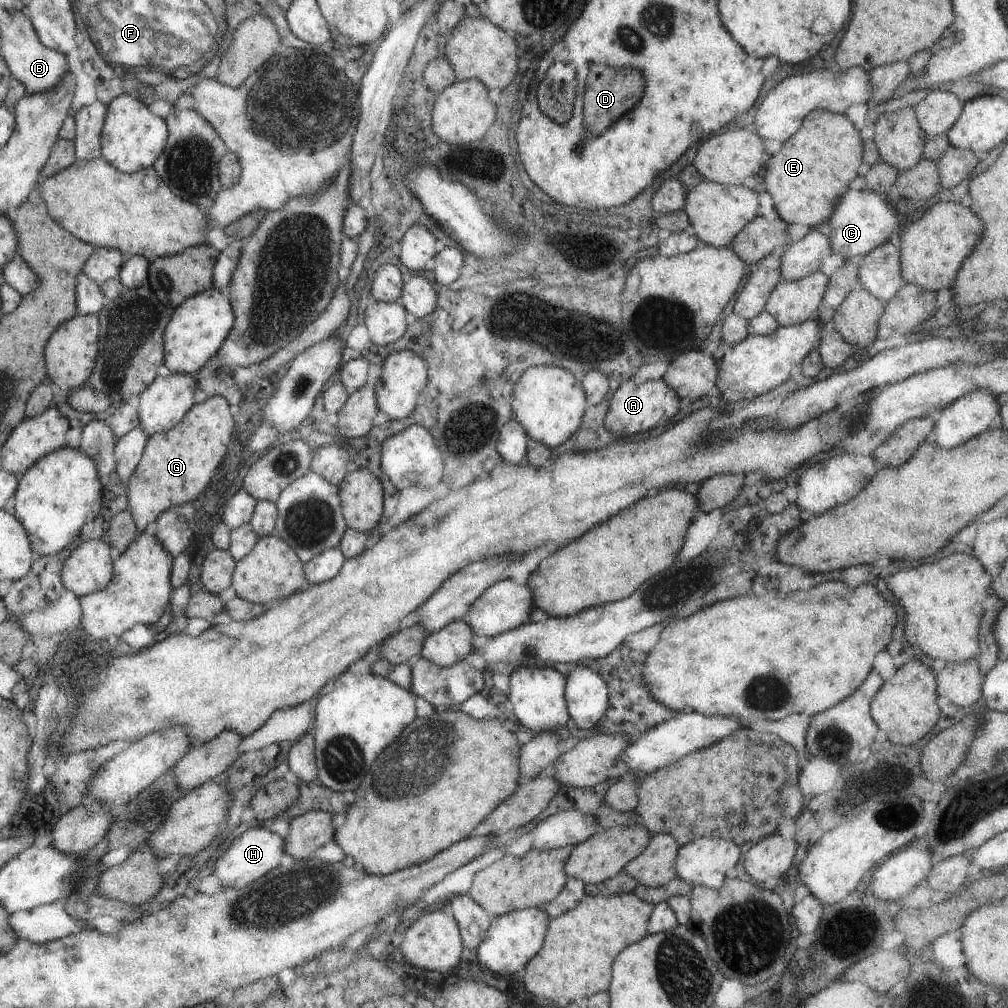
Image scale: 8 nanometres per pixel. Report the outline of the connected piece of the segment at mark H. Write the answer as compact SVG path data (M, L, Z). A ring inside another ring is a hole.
M265 827L250 828L239 838L235 838L231 846L219 852L219 856L213 862L211 876L221 884L223 889L243 888L279 866L279 858L285 852L285 843L286 838L281 838Z

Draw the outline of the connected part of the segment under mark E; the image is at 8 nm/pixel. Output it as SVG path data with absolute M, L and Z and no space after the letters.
M813 110L801 122L801 126L787 140L783 141L779 152L769 155L763 163L763 188L771 196L777 216L786 224L805 224L811 230L817 224L826 222L833 214L839 197L847 191L847 183L857 176L861 162L869 164L879 161L879 154L873 141L861 141L859 134L841 114L823 110Z

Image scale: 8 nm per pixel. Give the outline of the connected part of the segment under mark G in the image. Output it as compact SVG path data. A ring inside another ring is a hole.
M222 396L207 397L203 402L193 404L175 426L148 437L139 462L129 476L124 489L127 500L126 510L132 516L139 534L144 533L146 527L152 524L167 508L192 502L203 492L203 488L211 482L215 468L219 466L221 458L226 453L234 429L235 421L233 415L229 412L228 405L228 402Z

